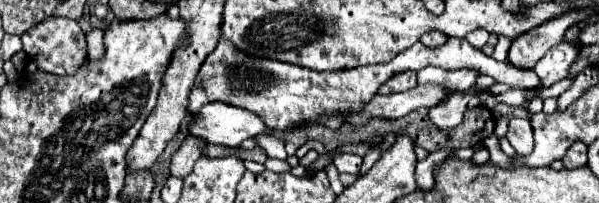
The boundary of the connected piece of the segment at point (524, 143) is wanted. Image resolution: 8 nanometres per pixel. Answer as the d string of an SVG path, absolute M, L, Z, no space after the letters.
M520 118L510 120L510 128L508 128L506 138L510 140L510 144L514 146L518 156L526 156L532 152L534 130L532 130L532 124L528 120L520 120Z

